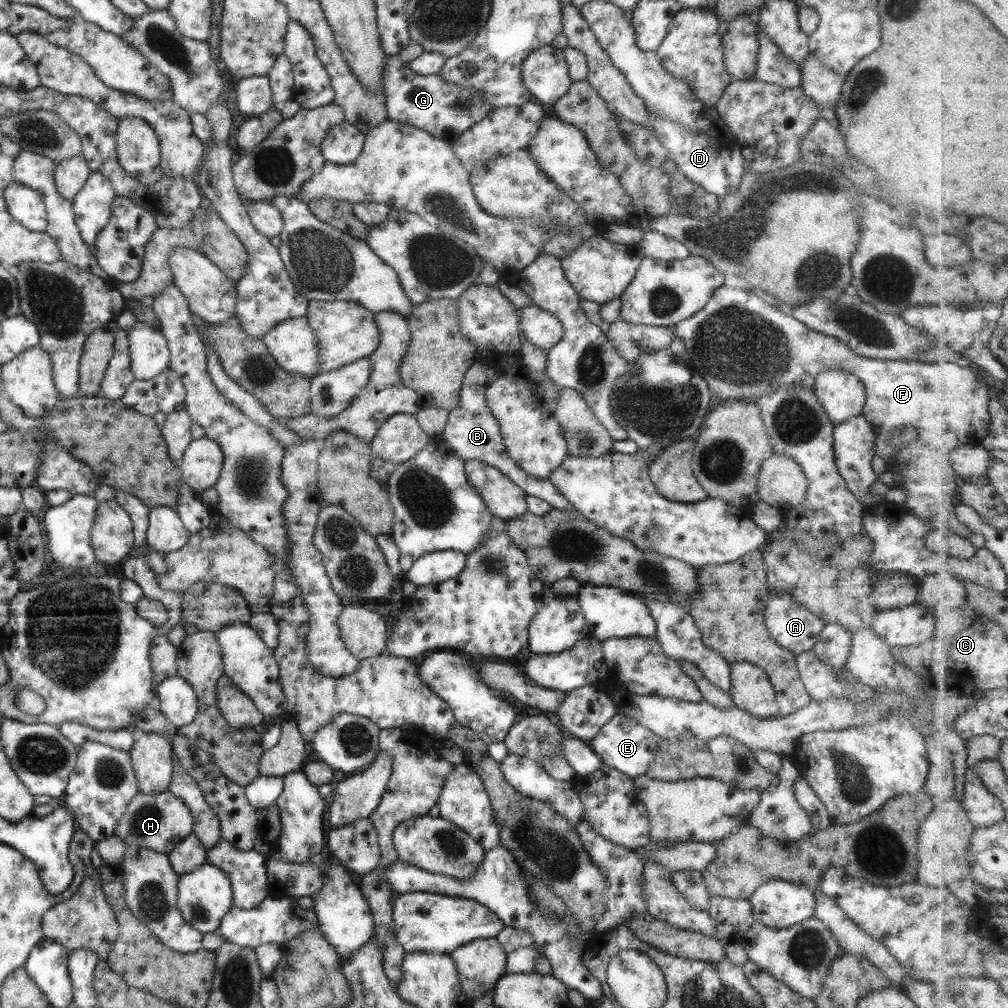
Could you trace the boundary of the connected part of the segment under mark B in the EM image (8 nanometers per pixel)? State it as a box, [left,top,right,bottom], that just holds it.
[442,385,576,511]

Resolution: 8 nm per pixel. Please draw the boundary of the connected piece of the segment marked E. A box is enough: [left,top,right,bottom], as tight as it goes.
[588,712,661,780]

